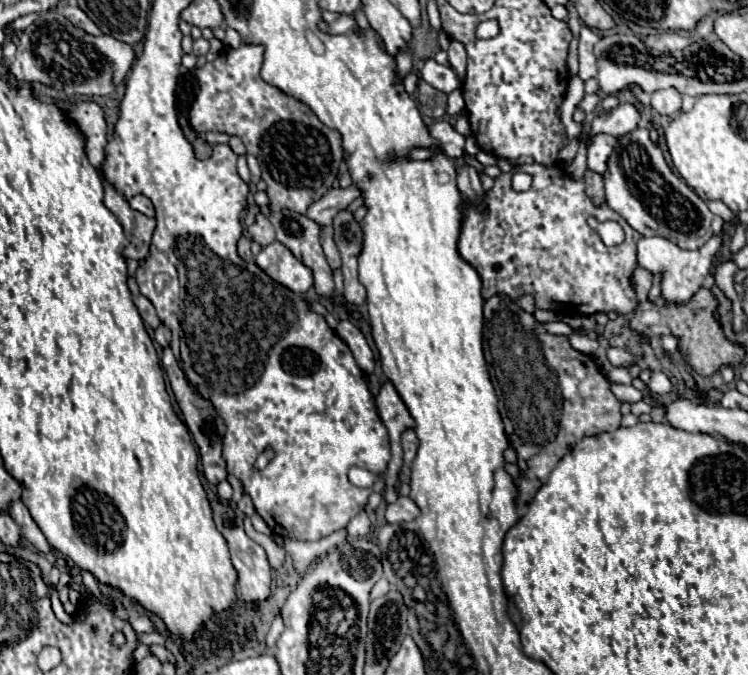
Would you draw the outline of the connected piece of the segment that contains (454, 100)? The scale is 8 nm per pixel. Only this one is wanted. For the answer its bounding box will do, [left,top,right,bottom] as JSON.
[446,89,465,115]

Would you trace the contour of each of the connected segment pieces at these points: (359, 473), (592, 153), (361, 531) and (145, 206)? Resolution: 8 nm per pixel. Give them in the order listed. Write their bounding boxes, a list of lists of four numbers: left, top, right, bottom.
[[348,466,376,488],[588,133,616,173],[346,511,370,537],[130,195,156,217]]

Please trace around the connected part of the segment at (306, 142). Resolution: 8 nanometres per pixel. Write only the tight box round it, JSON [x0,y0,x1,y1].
[190,43,344,213]

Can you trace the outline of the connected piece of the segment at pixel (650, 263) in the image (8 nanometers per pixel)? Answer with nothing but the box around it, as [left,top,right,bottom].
[638,233,724,303]

